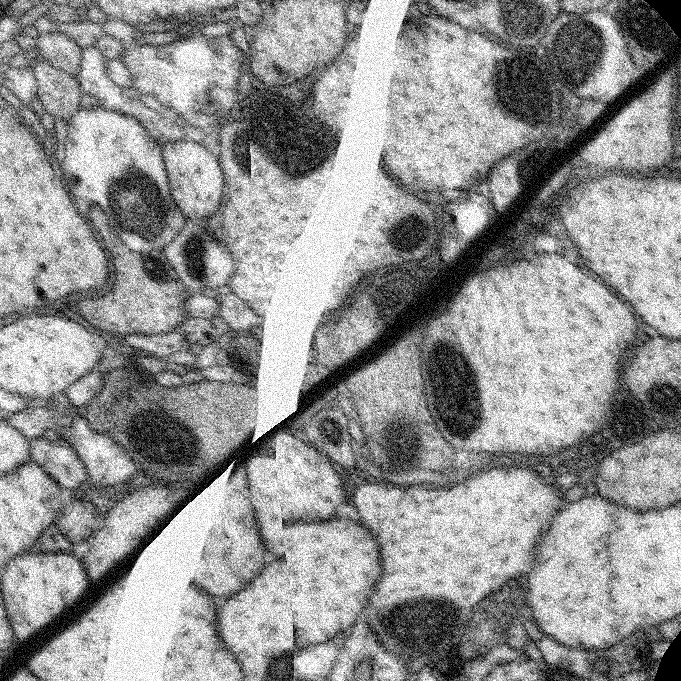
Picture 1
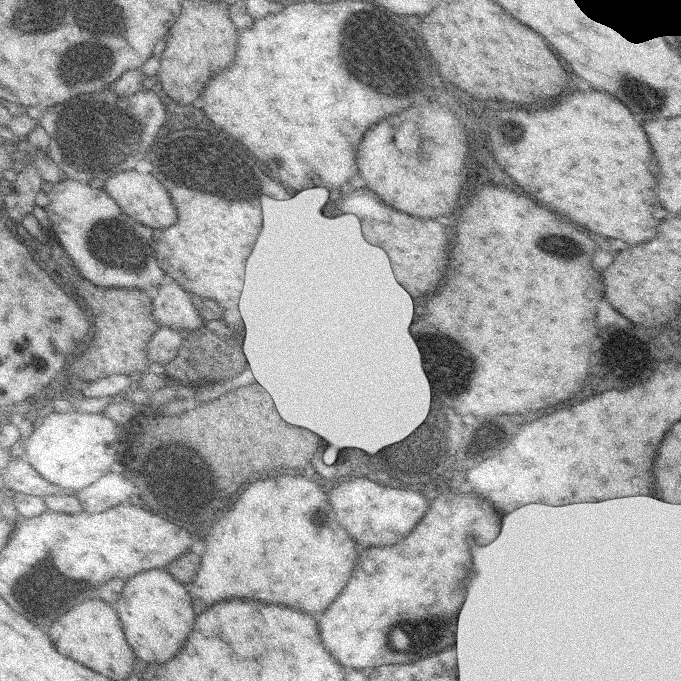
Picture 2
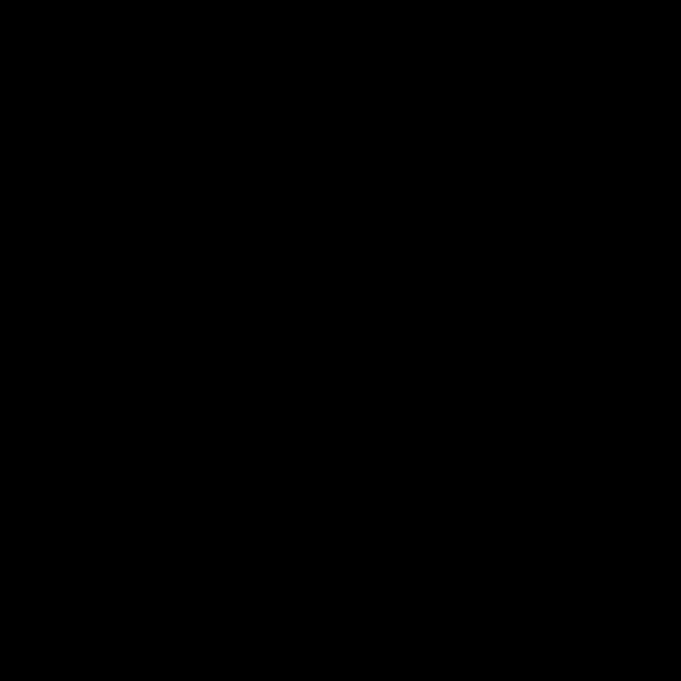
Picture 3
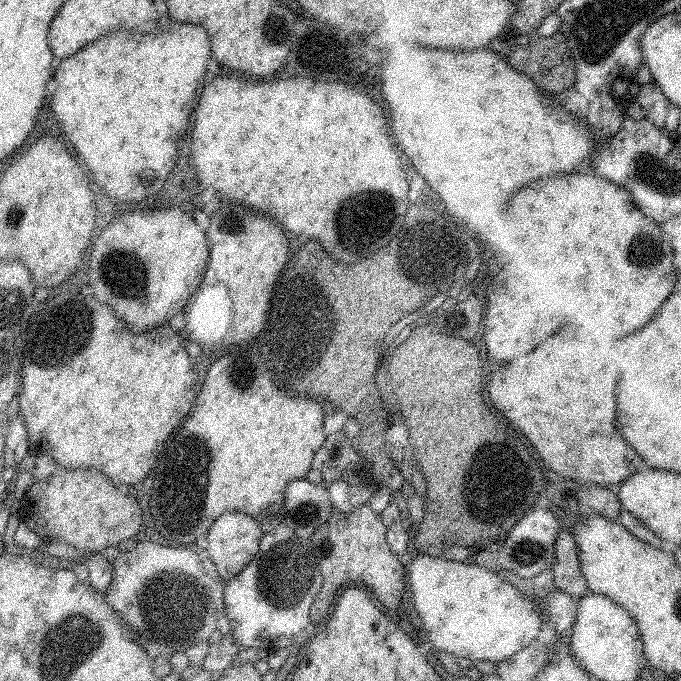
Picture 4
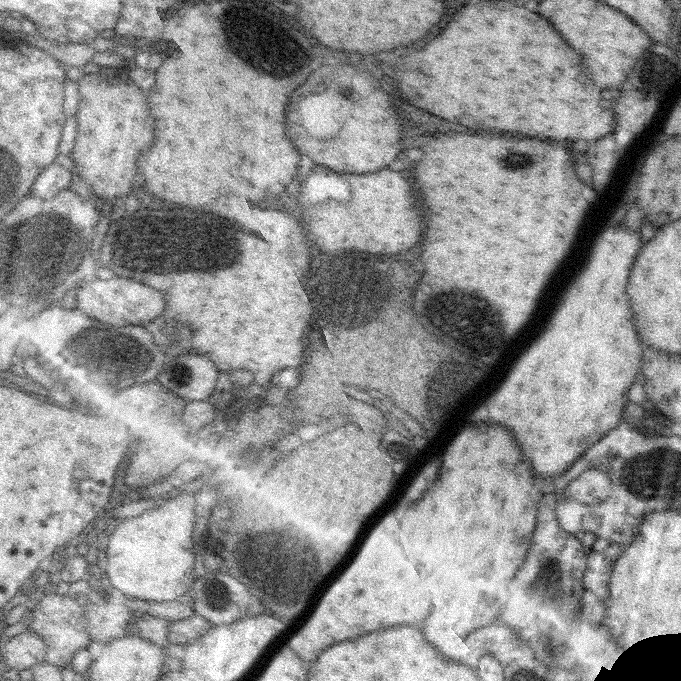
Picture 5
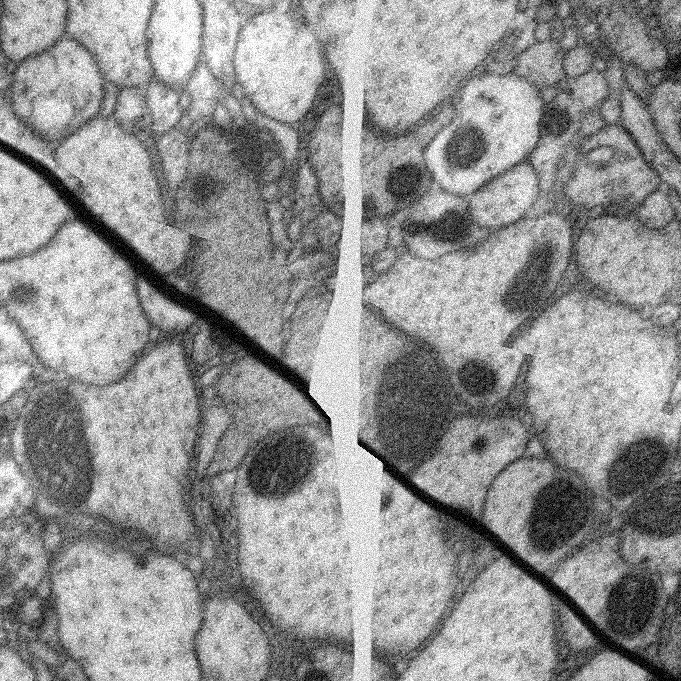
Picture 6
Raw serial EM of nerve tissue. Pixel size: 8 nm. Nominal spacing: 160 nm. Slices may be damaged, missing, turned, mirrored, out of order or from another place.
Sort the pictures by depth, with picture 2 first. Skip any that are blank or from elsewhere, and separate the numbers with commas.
2, 5, 4, 1, 6

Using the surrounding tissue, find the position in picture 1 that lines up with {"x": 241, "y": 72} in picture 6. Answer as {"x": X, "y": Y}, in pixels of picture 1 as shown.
{"x": 45, "y": 383}

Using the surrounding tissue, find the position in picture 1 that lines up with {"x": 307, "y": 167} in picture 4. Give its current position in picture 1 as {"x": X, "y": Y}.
{"x": 508, "y": 339}

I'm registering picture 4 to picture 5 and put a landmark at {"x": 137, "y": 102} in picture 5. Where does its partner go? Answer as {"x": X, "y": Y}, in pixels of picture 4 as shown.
{"x": 60, "y": 484}

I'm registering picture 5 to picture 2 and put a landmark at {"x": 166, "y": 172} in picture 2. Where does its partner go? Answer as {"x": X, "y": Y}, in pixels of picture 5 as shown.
{"x": 121, "y": 271}

